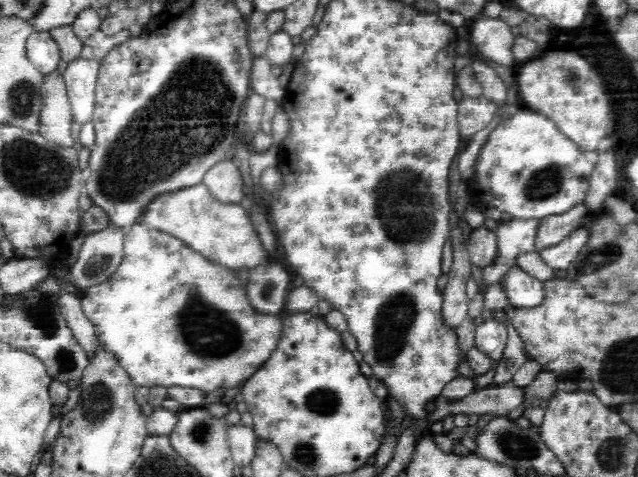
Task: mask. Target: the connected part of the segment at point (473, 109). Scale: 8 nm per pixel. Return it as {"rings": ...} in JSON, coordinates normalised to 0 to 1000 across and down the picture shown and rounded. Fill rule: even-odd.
{"rings":[[[759,201],[754,205],[727,203],[716,226],[719,279],[724,294],[734,296],[749,273],[765,264],[781,237],[784,220]]]}

